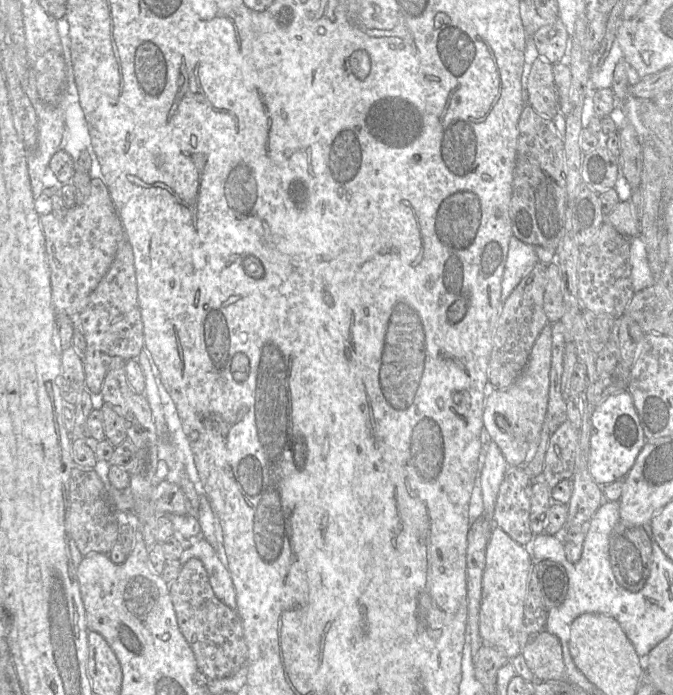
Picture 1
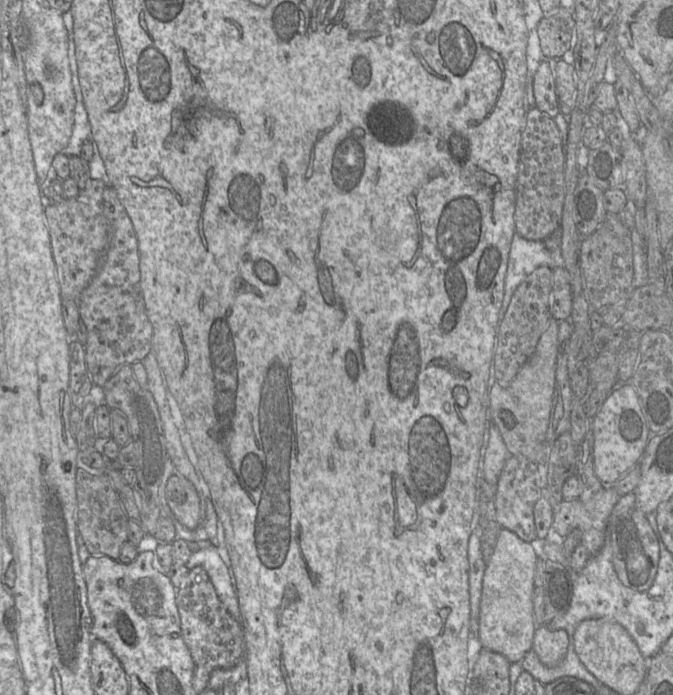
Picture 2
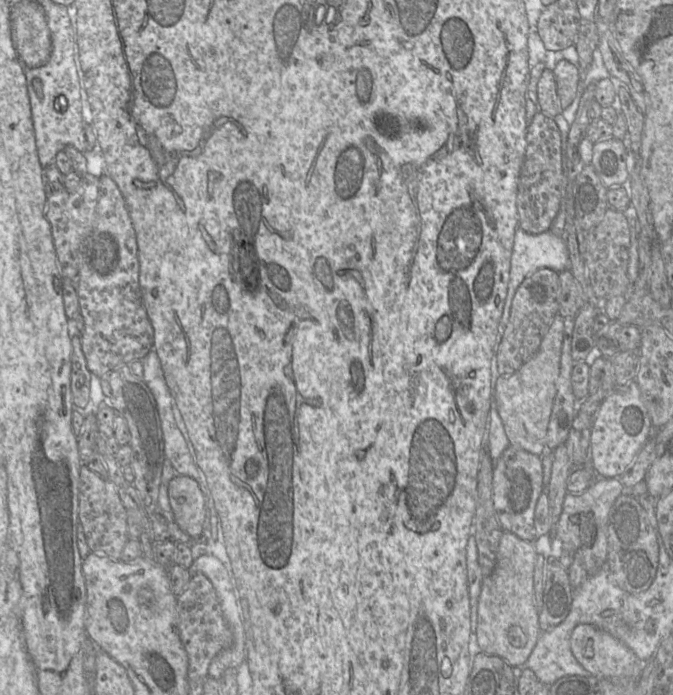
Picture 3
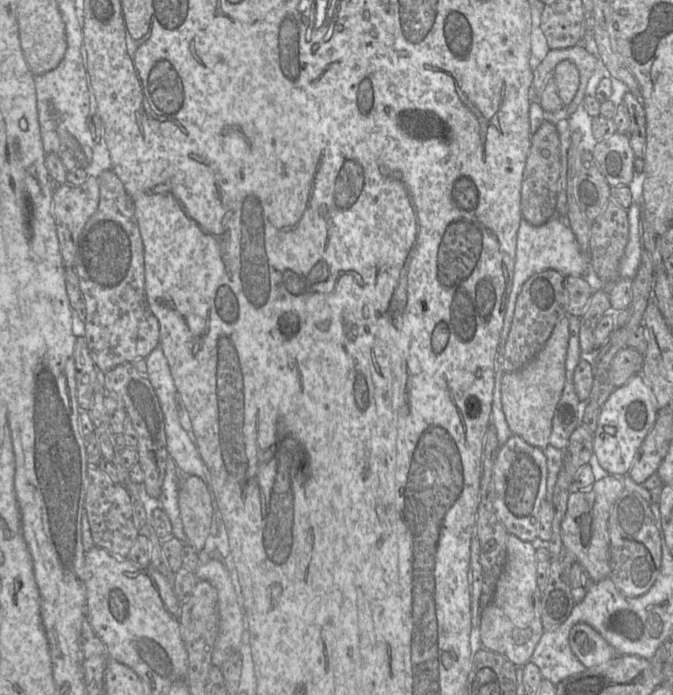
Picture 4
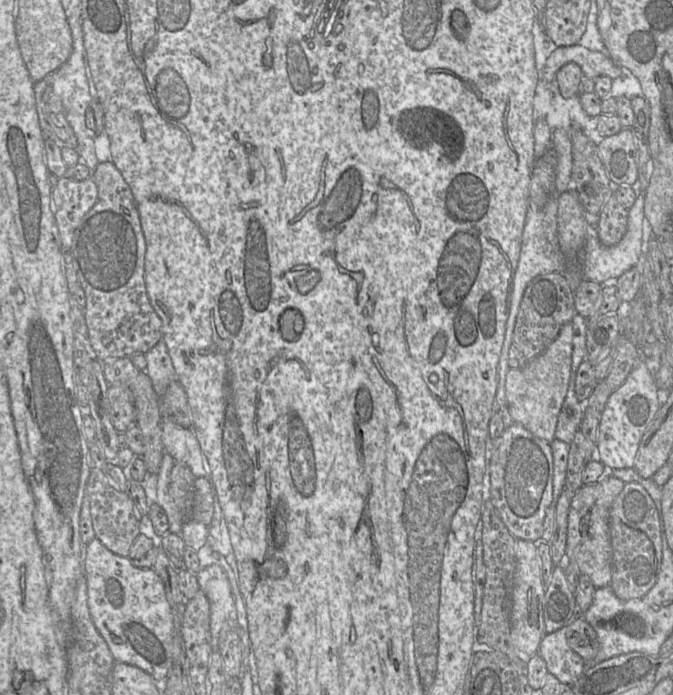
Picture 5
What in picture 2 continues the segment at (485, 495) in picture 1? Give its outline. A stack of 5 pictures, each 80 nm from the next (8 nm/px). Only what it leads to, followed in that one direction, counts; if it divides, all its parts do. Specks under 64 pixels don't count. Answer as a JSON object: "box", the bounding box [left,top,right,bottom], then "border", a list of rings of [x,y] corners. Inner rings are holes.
{"box":[481,423,511,494],"border":[[[490,423],[489,431],[488,446],[481,468],[481,480],[495,486],[496,494],[499,476],[511,454],[506,447],[499,429],[493,423]]]}

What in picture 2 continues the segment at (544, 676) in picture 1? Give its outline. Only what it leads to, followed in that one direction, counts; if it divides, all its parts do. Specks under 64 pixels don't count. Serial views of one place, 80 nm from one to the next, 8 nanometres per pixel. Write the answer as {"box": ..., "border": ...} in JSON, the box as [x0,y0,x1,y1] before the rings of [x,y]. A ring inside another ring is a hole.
{"box":[532,625,568,668],"border":[[[546,625],[537,627],[532,644],[543,665],[549,668],[558,666],[564,659],[568,646],[568,636],[563,630],[552,631]]]}

